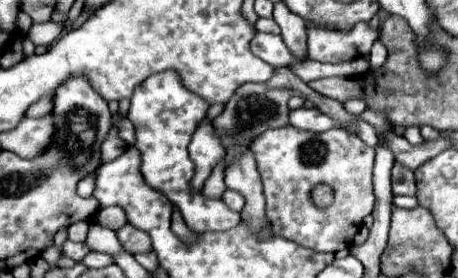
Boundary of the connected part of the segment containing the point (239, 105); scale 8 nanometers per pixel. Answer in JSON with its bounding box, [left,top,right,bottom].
[213,67,377,165]

